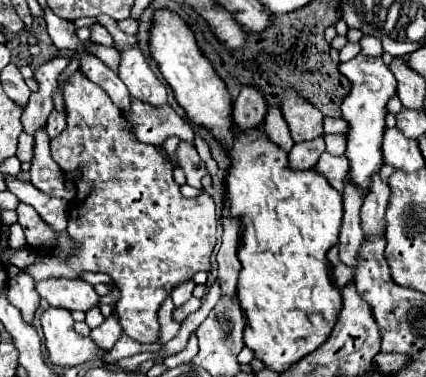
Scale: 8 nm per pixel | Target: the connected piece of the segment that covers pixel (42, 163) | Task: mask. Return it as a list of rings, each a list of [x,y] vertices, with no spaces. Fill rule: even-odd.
[[[45,129],[35,133],[35,155],[31,161],[31,183],[47,195],[63,195],[63,199],[71,201],[73,193],[65,189],[65,173],[53,163],[49,155],[49,137]]]

